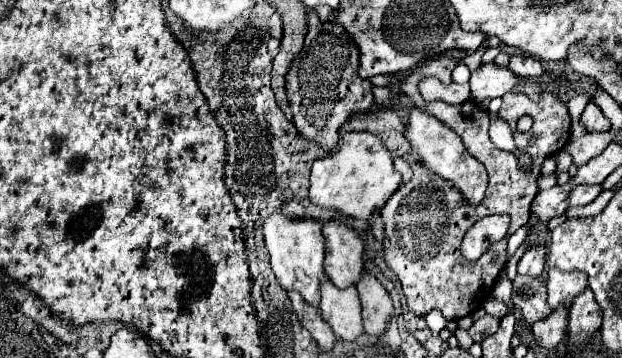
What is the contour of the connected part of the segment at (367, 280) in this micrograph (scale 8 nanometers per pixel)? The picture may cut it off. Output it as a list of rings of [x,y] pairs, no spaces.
[[[363,271],[361,281],[357,283],[359,299],[363,305],[363,325],[367,335],[379,337],[393,315],[393,303],[389,293],[383,289],[383,285],[367,271]]]

